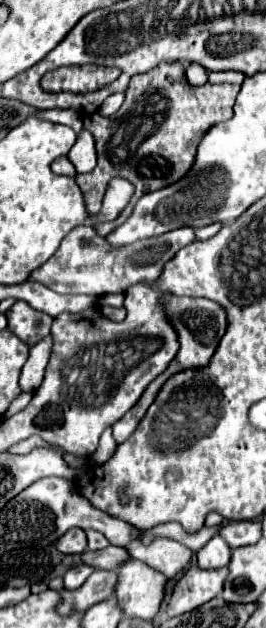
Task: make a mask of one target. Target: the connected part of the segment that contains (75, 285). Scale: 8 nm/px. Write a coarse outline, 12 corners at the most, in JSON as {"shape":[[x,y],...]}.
{"shape":[[183,226],[109,250],[73,228],[31,280],[57,294],[105,296],[153,282],[181,246]]}

